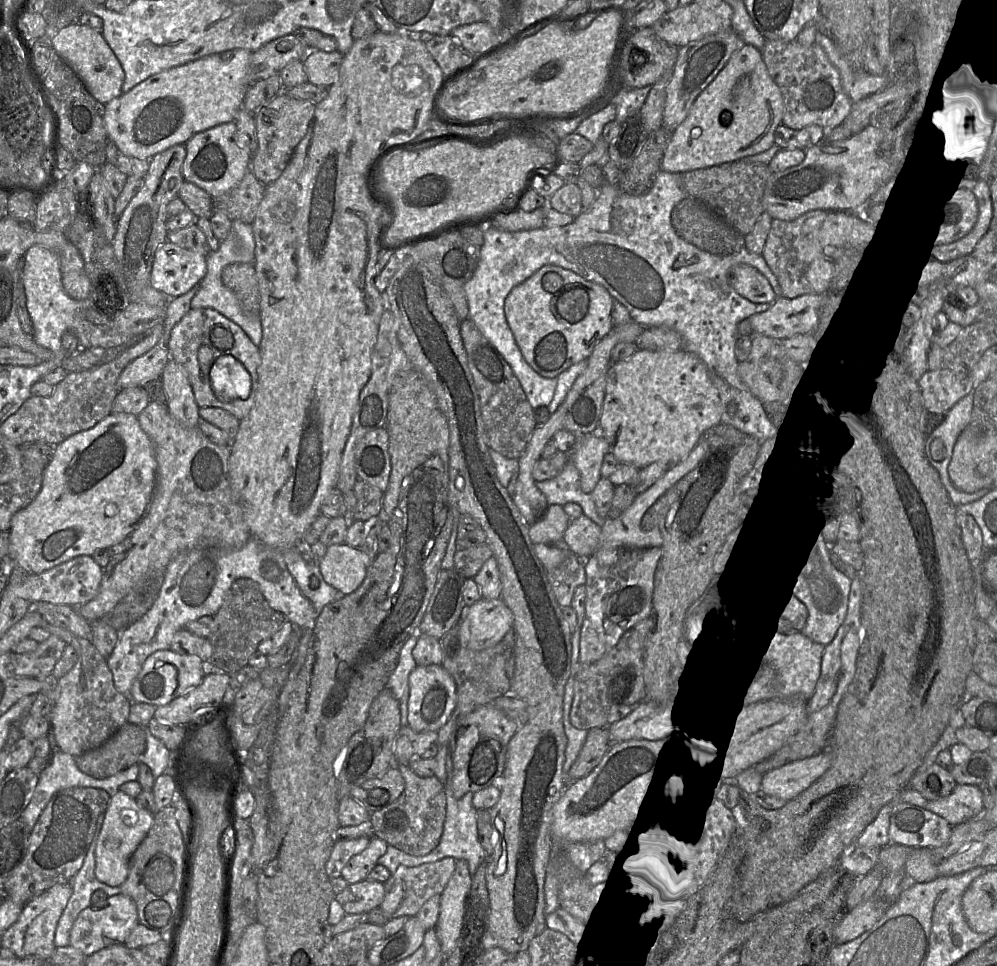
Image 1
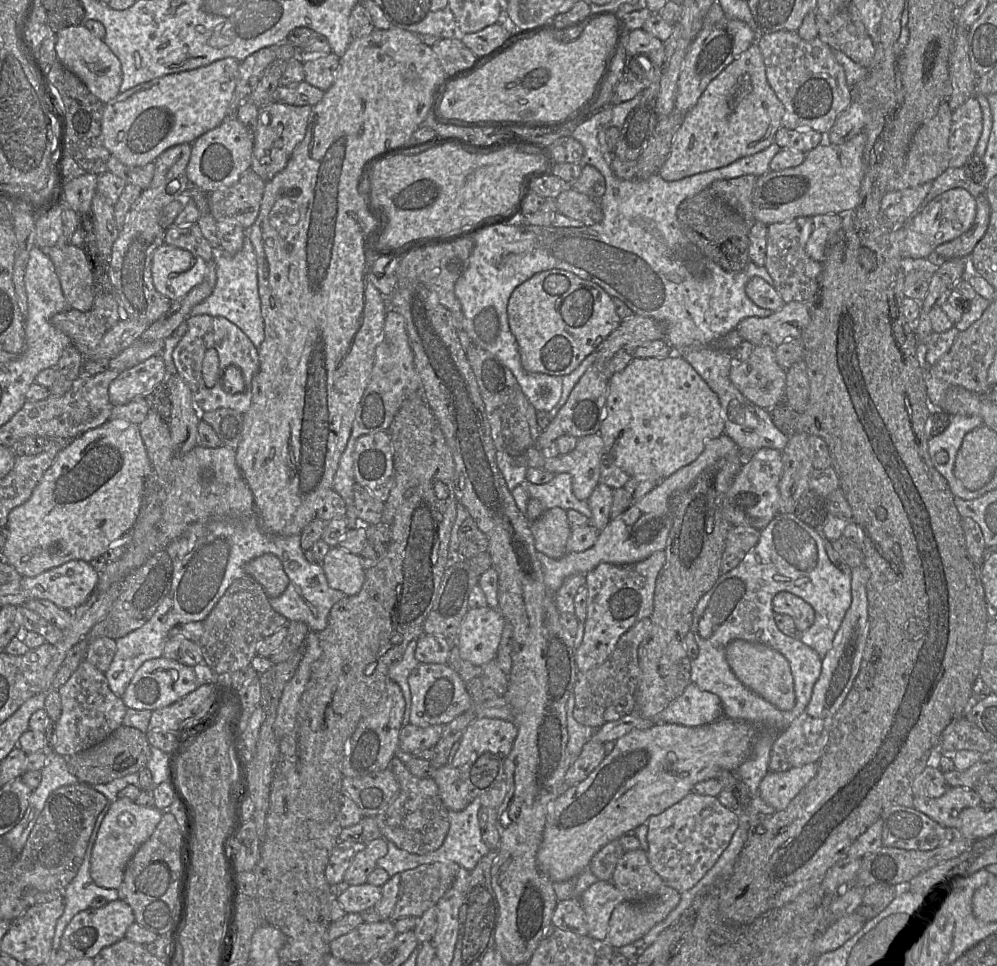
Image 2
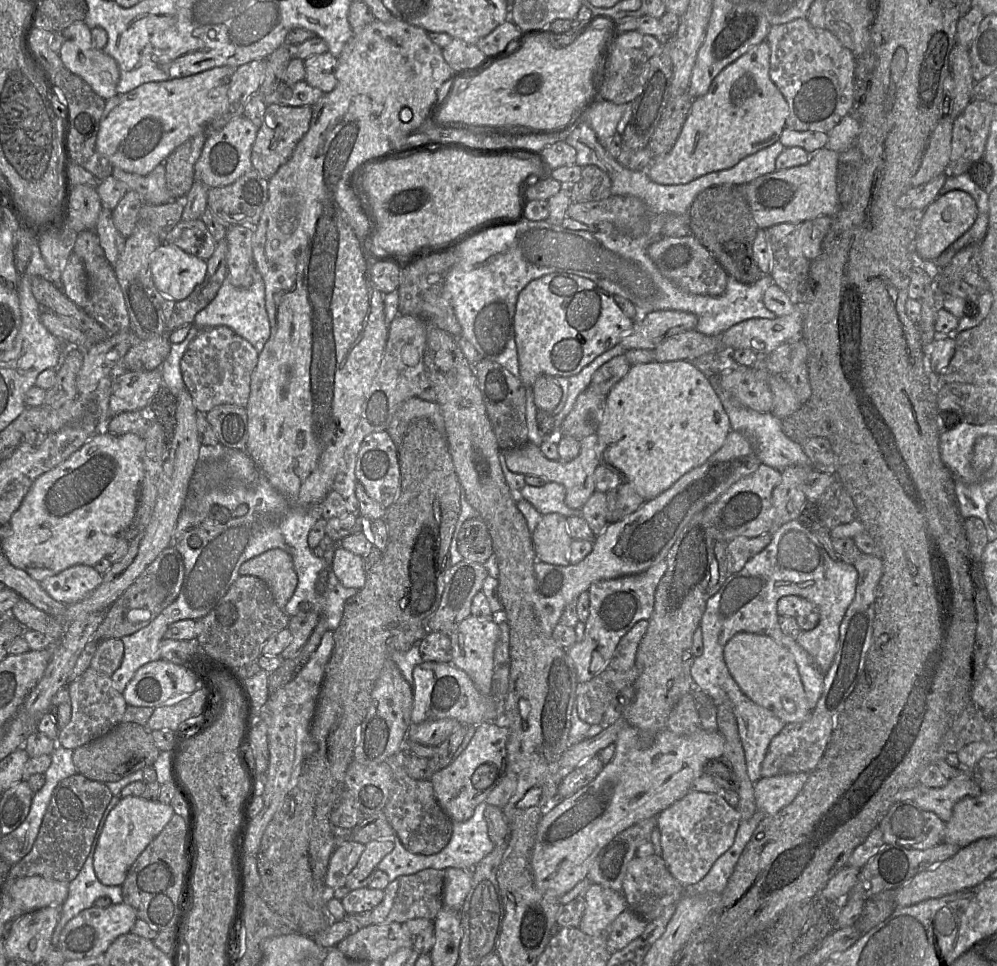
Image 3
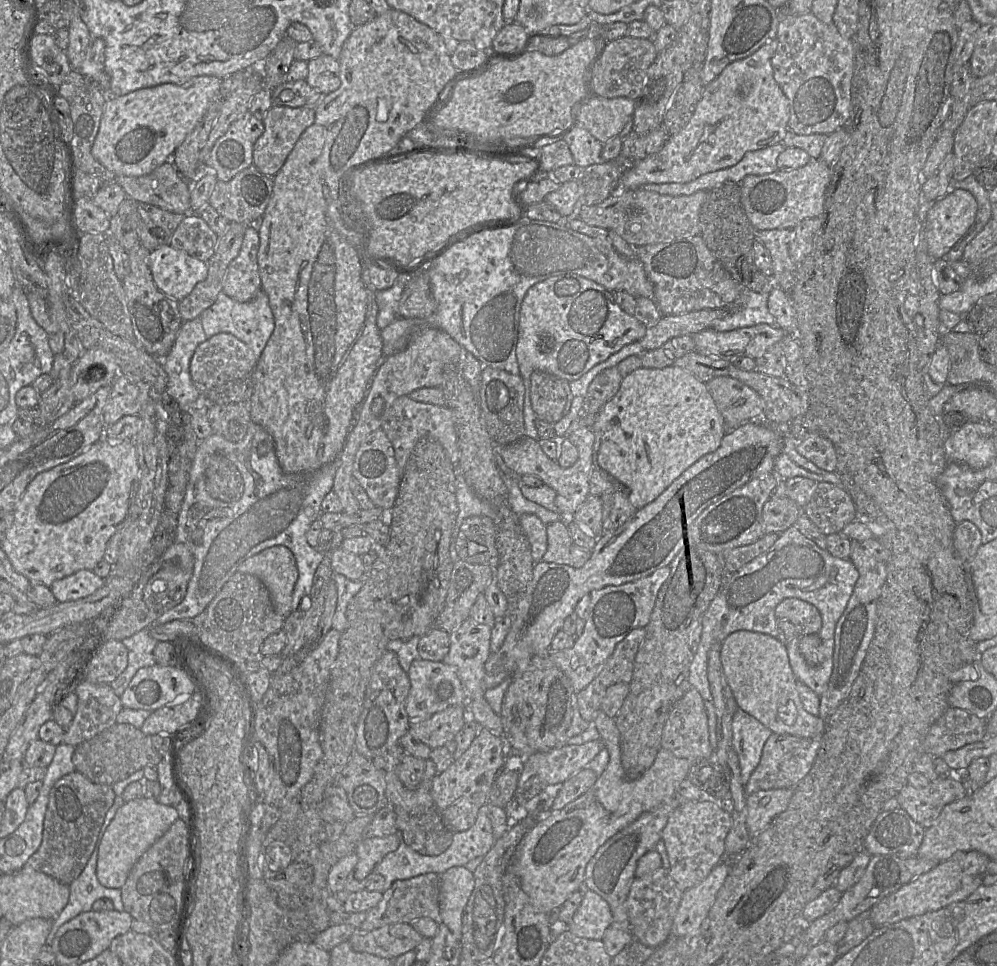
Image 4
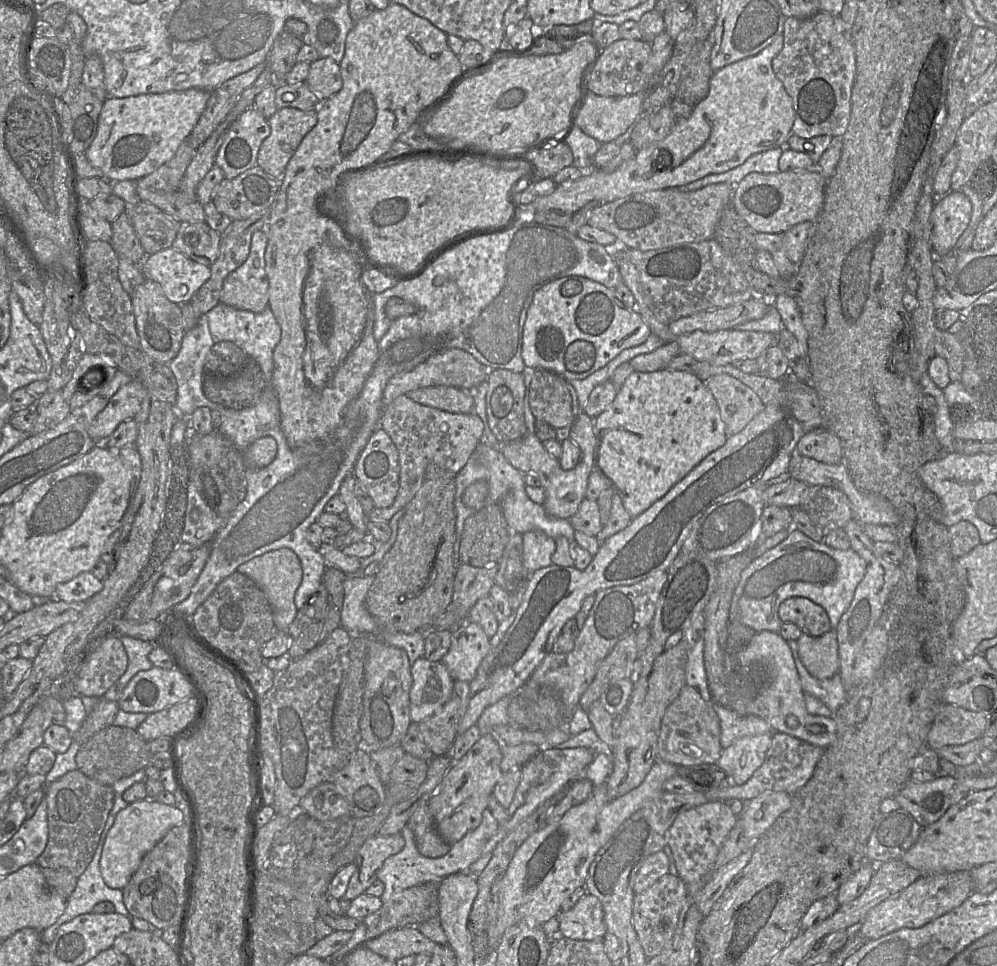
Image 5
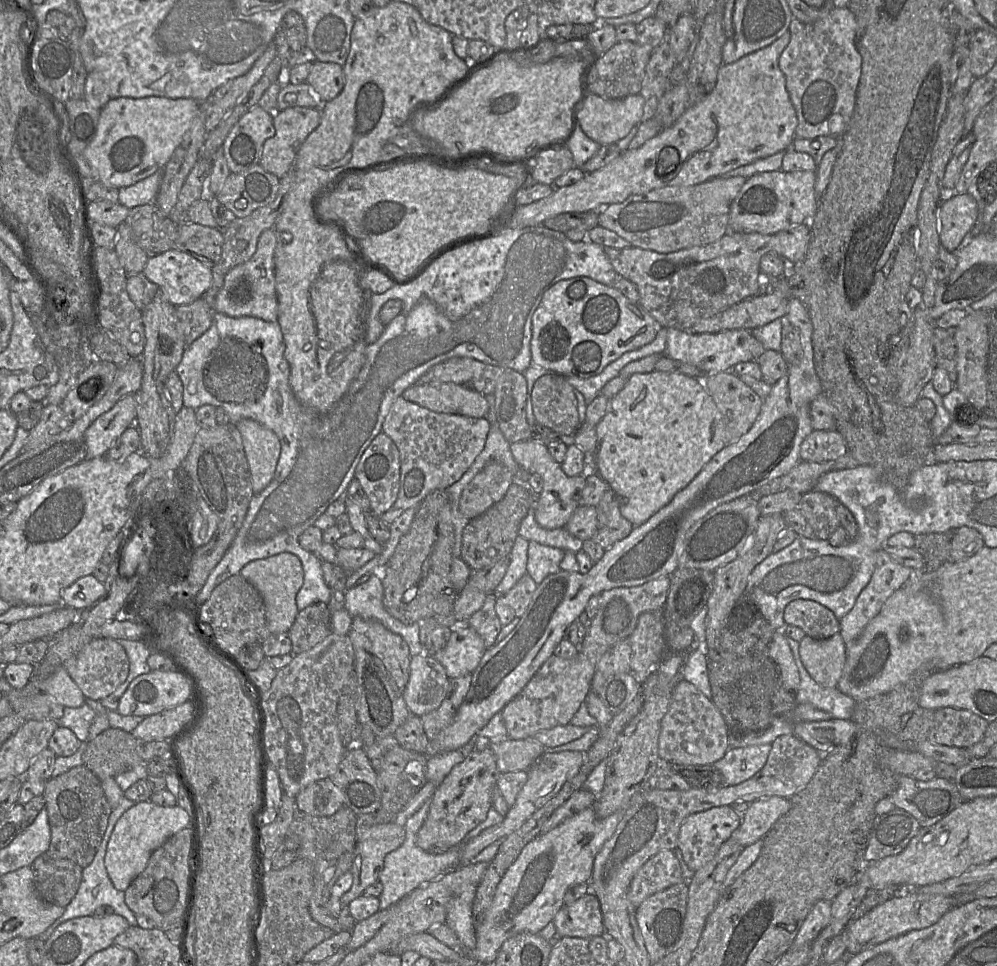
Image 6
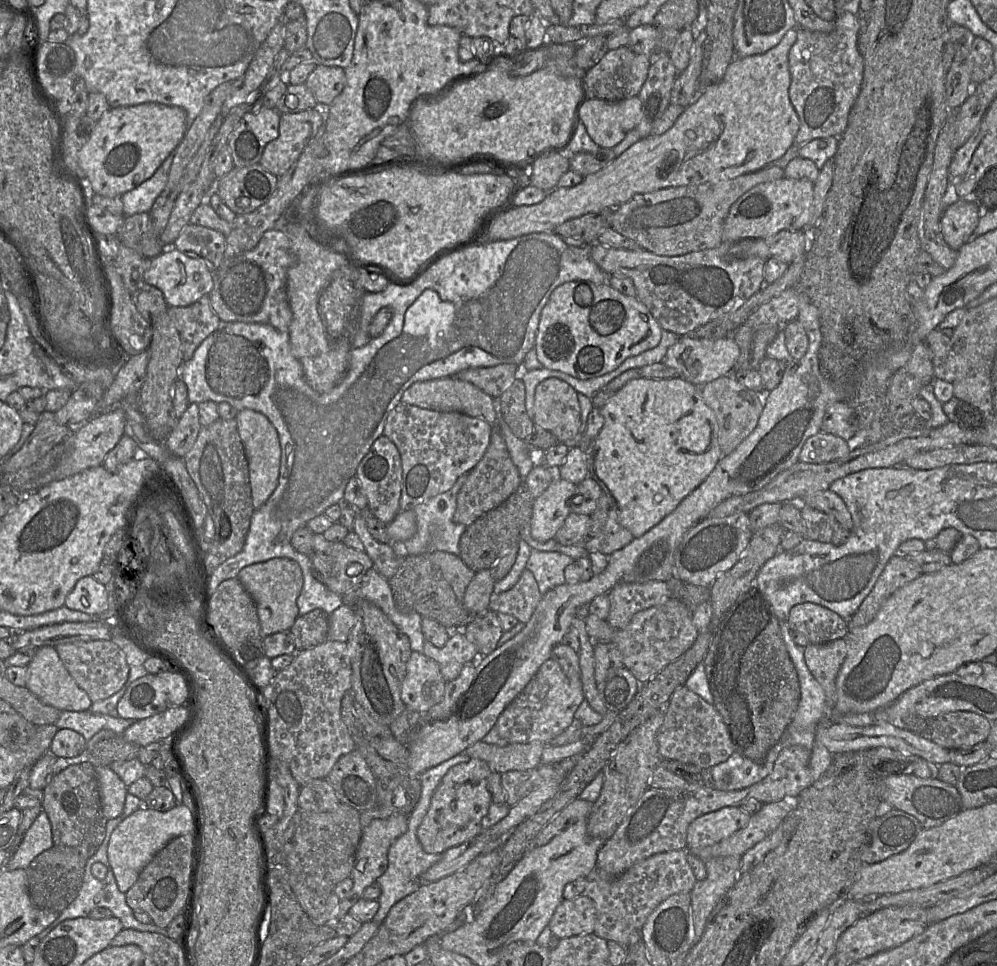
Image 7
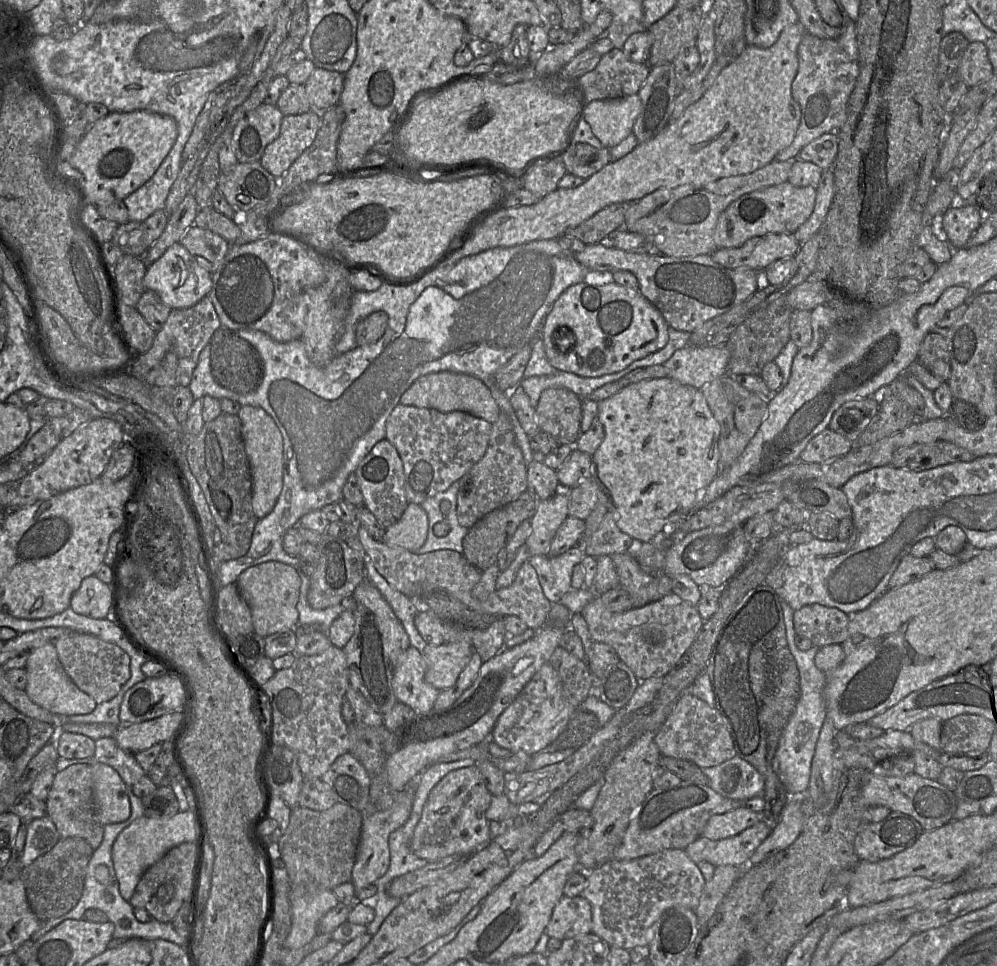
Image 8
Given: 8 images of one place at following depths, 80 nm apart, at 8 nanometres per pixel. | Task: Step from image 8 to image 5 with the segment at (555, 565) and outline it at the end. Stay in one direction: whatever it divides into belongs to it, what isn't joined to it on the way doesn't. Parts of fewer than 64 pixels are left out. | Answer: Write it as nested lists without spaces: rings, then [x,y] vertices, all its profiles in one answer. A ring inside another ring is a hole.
[[[532,530],[522,535],[522,559],[528,573],[533,573],[552,564],[555,540],[540,530]]]

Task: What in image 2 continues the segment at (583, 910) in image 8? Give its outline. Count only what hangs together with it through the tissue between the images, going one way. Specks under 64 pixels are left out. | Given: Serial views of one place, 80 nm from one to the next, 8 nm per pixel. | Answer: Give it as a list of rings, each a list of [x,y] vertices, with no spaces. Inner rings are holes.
[[[597,881],[579,899],[586,915],[588,936],[595,941],[605,941],[612,912],[625,901],[623,894],[612,881]]]

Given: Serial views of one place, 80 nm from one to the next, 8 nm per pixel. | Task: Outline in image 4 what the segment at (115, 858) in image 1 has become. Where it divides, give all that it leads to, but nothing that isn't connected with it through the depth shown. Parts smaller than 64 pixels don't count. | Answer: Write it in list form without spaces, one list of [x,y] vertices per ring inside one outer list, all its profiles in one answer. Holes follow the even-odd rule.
[[[137,798],[125,802],[106,829],[99,847],[96,874],[101,885],[121,889],[139,858],[178,818],[178,811],[172,805],[157,800]]]

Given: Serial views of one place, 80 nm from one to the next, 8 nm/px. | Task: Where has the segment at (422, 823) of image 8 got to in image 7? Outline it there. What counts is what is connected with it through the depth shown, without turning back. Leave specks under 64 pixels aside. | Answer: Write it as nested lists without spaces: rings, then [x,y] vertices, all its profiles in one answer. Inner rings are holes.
[[[470,759],[452,767],[432,795],[430,807],[417,830],[418,841],[426,853],[444,854],[448,849],[477,837],[481,822],[491,805],[488,790],[490,767],[482,760]]]

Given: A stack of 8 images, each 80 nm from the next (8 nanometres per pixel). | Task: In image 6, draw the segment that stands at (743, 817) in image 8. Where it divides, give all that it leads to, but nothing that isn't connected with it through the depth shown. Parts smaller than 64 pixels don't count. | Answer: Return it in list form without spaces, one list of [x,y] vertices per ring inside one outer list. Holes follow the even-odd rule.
[[[732,806],[714,807],[687,816],[680,826],[677,846],[687,867],[696,872],[711,861],[723,843],[740,826],[741,821],[742,815]]]

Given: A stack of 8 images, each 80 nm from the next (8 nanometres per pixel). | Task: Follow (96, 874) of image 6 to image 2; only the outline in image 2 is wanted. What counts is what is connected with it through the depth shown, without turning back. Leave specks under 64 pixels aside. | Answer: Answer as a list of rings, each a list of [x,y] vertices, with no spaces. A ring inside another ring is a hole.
[[[108,801],[106,807],[98,815],[82,865],[78,870],[77,875],[62,892],[65,909],[56,924],[53,938],[53,948],[61,948],[61,939],[67,925],[76,914],[90,908],[91,902],[95,897],[102,896],[108,902],[119,899],[118,889],[106,889],[98,886],[92,879],[90,873],[92,851],[101,824],[106,817],[111,804],[112,802]]]

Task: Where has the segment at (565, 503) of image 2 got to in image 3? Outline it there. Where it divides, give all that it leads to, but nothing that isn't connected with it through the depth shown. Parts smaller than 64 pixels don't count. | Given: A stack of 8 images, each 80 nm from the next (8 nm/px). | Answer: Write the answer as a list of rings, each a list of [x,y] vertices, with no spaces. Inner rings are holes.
[[[545,482],[539,487],[525,484],[520,490],[522,498],[527,500],[541,515],[559,513],[565,518],[582,516],[581,509],[569,508],[565,504],[566,490],[556,482]]]

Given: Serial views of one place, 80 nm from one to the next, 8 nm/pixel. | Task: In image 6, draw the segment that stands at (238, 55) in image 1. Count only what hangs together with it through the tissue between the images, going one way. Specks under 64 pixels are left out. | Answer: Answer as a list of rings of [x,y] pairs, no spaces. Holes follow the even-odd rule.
[[[110,98],[100,109],[95,135],[83,152],[93,179],[119,189],[163,169],[190,128],[199,105],[192,98]]]

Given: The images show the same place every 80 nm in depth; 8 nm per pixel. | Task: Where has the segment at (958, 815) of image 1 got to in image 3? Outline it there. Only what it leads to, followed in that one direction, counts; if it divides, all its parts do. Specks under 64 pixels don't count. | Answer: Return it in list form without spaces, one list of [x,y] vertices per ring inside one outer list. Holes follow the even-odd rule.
[[[962,771],[940,788],[929,788],[917,784],[914,802],[923,810],[933,812],[945,824],[950,820],[954,805],[964,797],[976,797],[981,789],[970,771]]]

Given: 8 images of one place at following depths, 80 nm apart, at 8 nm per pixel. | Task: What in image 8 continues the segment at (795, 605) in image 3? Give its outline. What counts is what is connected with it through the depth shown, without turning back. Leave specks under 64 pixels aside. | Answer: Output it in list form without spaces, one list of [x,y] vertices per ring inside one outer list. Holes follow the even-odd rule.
[[[809,604],[795,610],[796,634],[808,638],[813,646],[842,644],[847,638],[850,616],[843,611],[821,604]]]

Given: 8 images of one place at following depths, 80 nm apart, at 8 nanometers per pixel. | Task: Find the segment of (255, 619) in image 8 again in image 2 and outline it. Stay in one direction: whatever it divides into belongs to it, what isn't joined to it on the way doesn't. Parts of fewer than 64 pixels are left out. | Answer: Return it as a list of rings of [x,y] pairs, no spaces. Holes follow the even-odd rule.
[[[264,554],[250,560],[244,567],[245,573],[256,580],[269,597],[277,597],[284,592],[289,578],[279,558],[274,554]]]

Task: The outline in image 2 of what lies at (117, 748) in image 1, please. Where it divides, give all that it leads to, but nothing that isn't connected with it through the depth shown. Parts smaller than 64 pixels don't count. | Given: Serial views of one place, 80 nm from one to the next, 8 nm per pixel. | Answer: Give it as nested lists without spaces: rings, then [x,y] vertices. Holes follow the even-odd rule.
[[[121,725],[104,741],[67,758],[69,771],[81,783],[88,785],[107,784],[129,774],[138,773],[151,757],[151,745],[146,733],[139,729]]]

